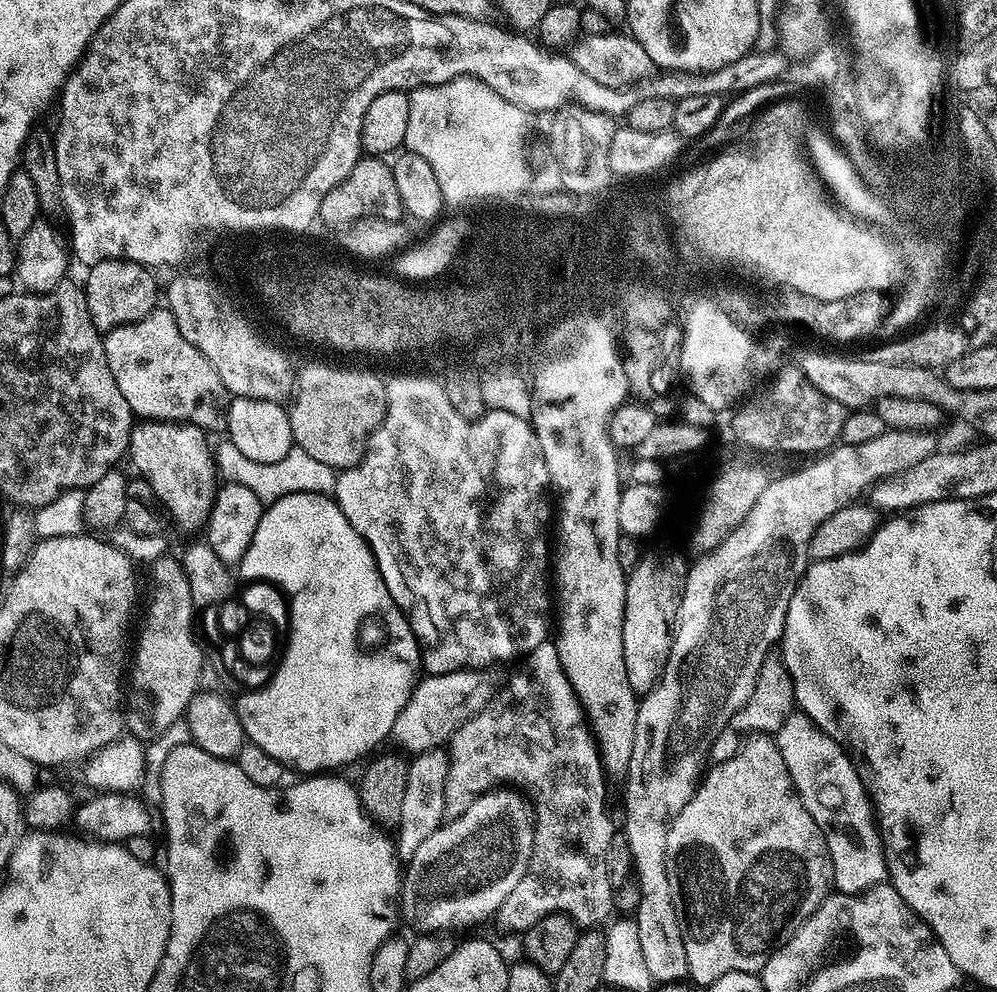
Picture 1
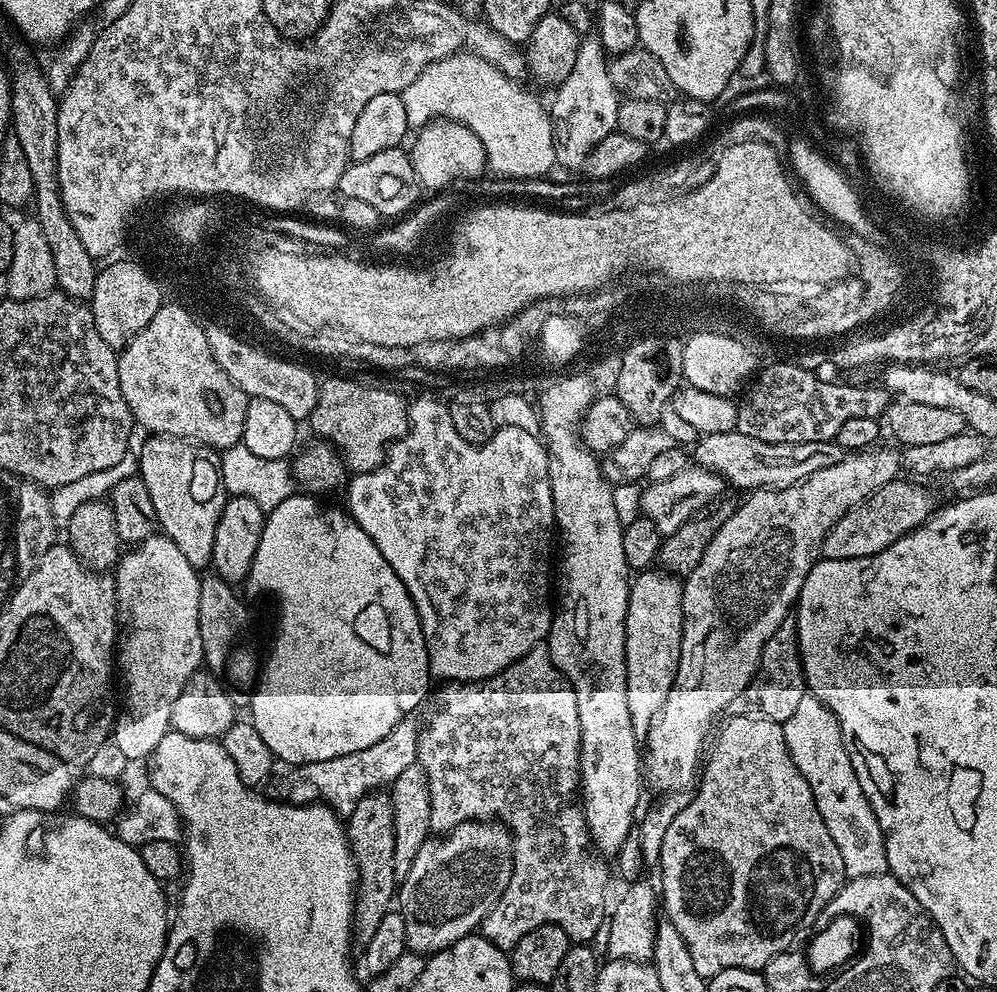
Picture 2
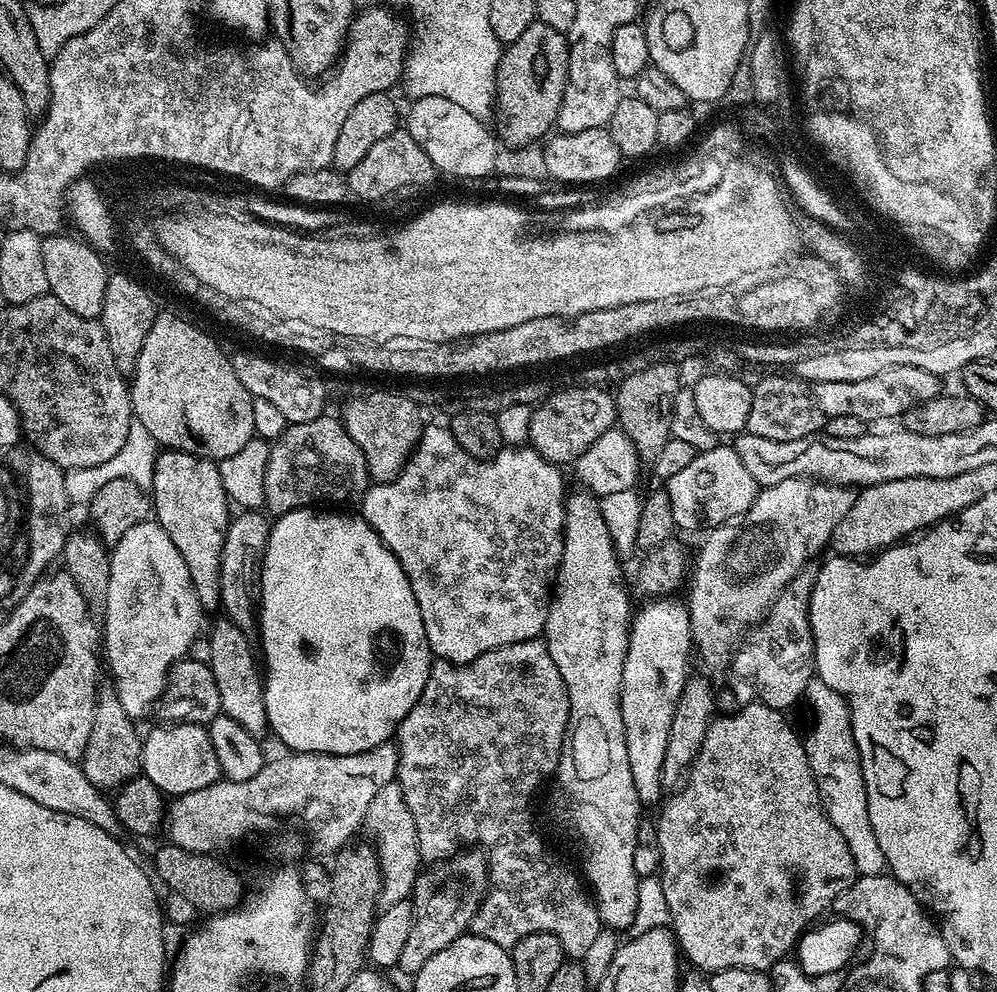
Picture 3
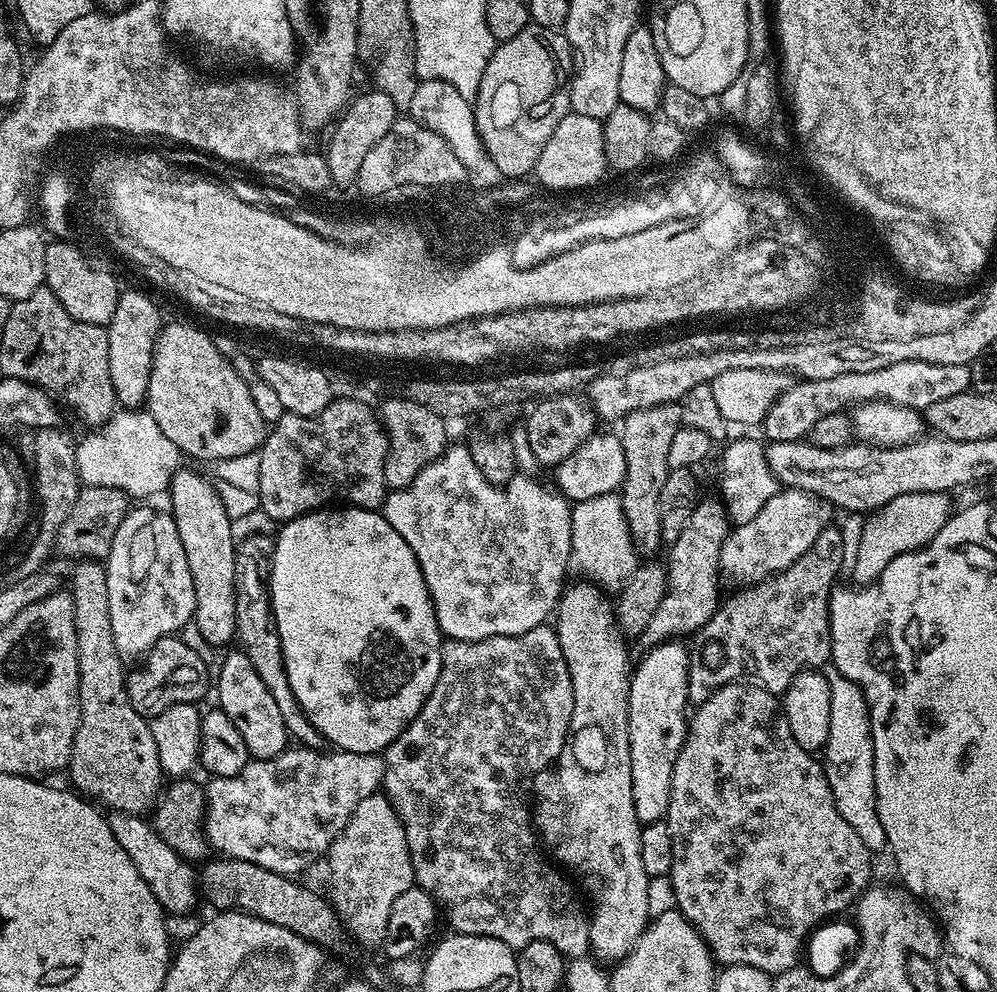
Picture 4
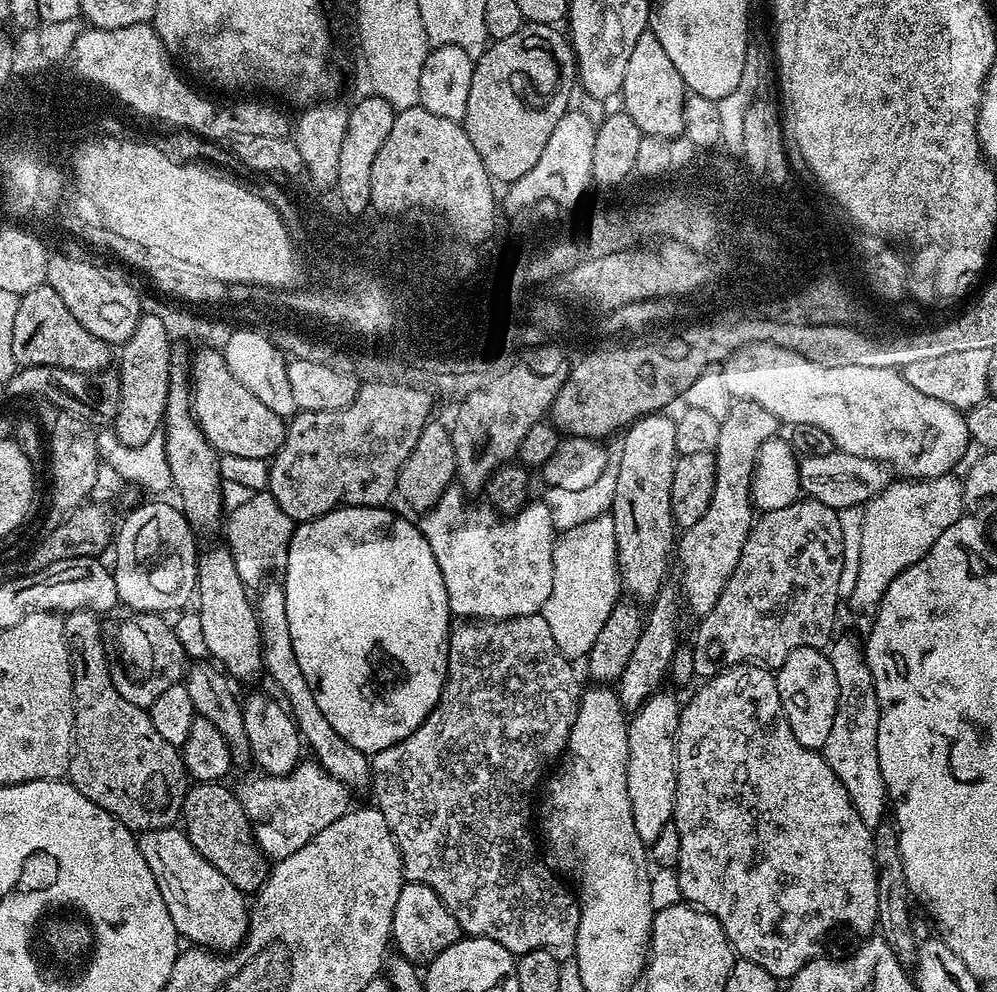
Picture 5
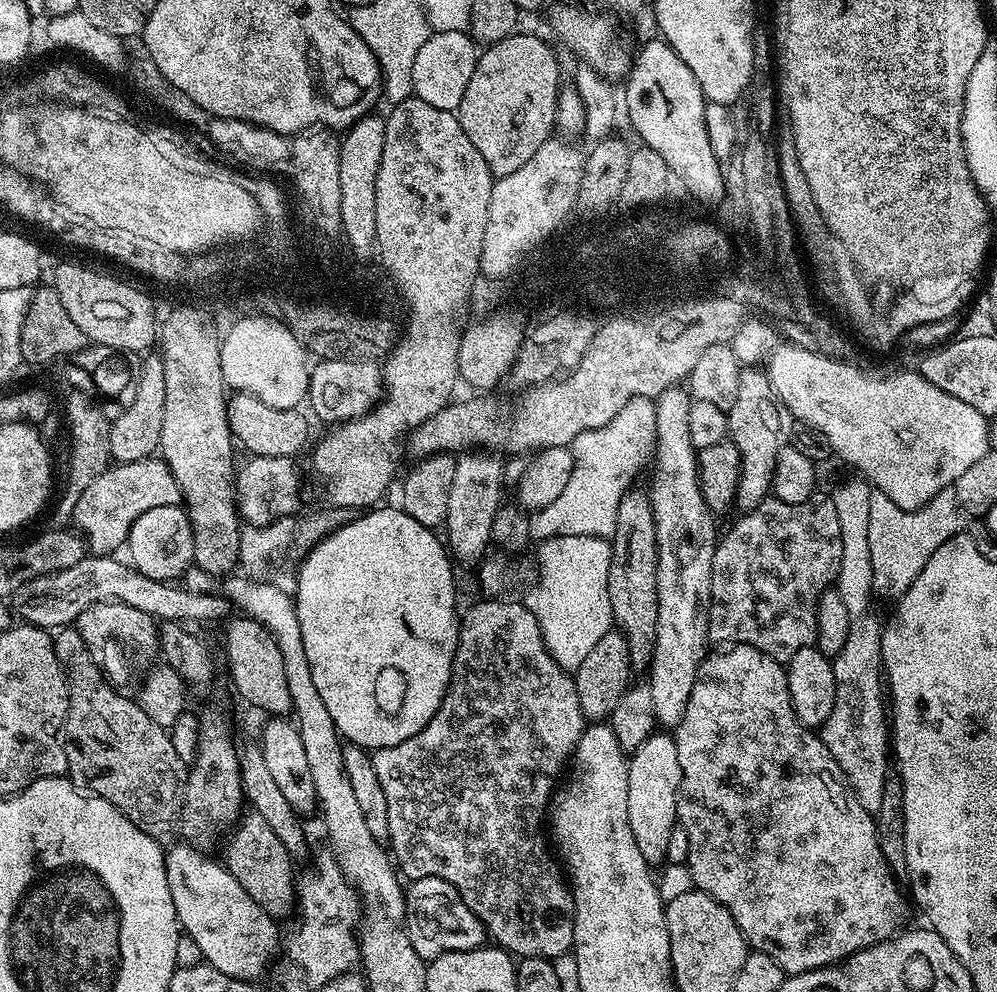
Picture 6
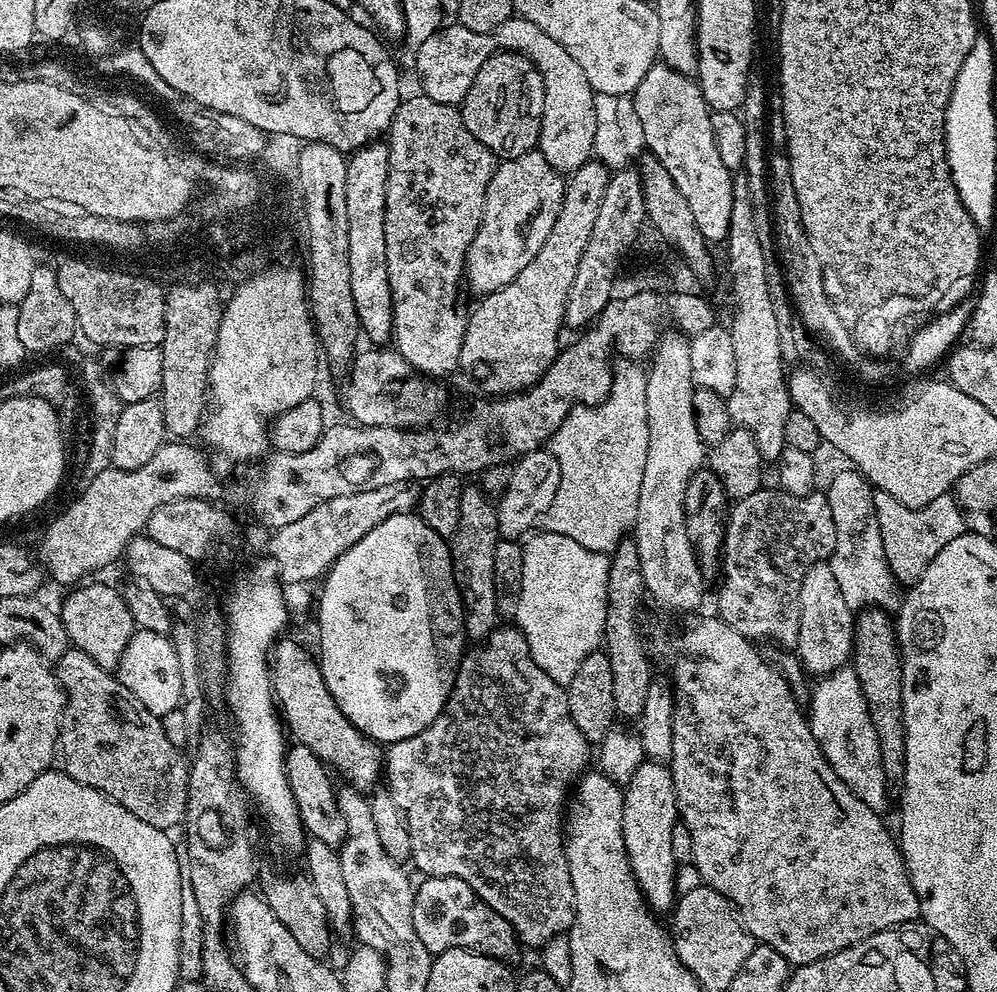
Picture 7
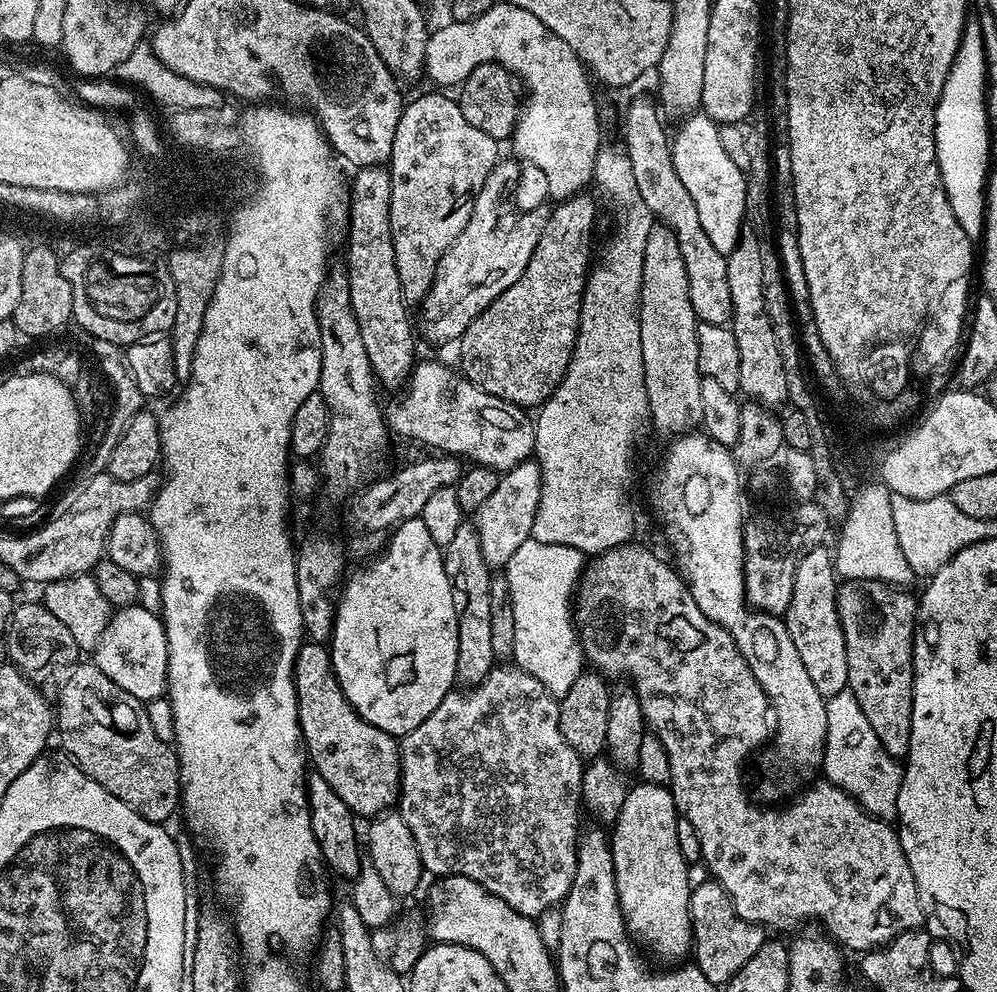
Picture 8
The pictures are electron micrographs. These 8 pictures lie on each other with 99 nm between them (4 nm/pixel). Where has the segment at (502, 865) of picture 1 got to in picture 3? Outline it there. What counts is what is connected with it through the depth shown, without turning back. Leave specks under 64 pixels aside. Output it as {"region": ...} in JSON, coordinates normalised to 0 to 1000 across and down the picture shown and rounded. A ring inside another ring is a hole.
{"region":[[[462,857],[456,863],[426,874],[416,884],[415,890],[417,892],[413,895],[413,903],[411,902],[413,912],[411,946],[407,946],[407,954],[403,954],[399,973],[400,979],[410,980],[410,982],[421,980],[423,974],[427,974],[427,970],[431,970],[431,966],[435,966],[435,962],[439,962],[439,958],[447,958],[447,954],[451,954],[451,950],[455,950],[460,944],[466,943],[470,939],[473,926],[481,915],[481,910],[489,902],[489,864],[481,857]]]}

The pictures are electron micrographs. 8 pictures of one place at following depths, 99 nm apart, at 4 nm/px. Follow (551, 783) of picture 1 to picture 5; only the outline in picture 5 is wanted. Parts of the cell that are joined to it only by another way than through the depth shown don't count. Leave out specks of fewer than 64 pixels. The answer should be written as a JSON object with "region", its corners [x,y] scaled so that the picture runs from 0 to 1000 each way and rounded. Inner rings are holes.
{"region":[[[545,619],[462,629],[465,629],[462,633],[452,634],[449,643],[449,685],[445,689],[441,707],[429,721],[427,728],[423,728],[423,732],[419,732],[419,736],[415,736],[415,740],[408,742],[402,750],[391,752],[372,763],[371,794],[372,797],[377,797],[375,810],[387,825],[397,846],[397,852],[401,854],[406,888],[431,893],[431,897],[435,897],[441,908],[455,920],[464,941],[469,944],[491,946],[502,954],[508,954],[508,958],[516,962],[548,956],[563,970],[573,968],[578,963],[582,912],[575,896],[551,874],[543,861],[539,844],[536,842],[534,797],[537,796],[542,781],[549,776],[550,769],[554,765],[557,767],[569,755],[572,736],[576,732],[579,720],[582,719],[584,693],[582,694],[581,688],[578,686],[578,677],[574,674],[577,673],[575,666],[560,655],[560,647],[556,647],[556,639],[552,639],[552,631],[548,631]]]}

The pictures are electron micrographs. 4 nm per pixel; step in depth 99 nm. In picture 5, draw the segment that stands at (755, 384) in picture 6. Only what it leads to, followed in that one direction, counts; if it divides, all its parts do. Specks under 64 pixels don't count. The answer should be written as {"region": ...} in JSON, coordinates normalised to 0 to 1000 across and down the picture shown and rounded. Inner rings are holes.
{"region":[[[755,403],[735,406],[732,417],[728,417],[722,427],[723,436],[716,455],[718,485],[715,500],[704,522],[685,533],[676,556],[677,564],[682,564],[682,573],[686,576],[686,582],[682,585],[686,605],[702,623],[714,616],[716,607],[720,607],[720,599],[724,599],[732,579],[736,579],[736,571],[740,571],[744,550],[756,527],[754,479],[758,473],[758,463],[768,445],[780,435],[778,419]]]}

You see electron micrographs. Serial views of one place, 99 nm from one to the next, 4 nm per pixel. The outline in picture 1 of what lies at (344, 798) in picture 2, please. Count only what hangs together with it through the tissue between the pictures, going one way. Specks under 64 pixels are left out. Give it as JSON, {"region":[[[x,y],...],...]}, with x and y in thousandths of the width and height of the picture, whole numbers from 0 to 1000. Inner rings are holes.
{"region":[[[466,675],[442,681],[426,680],[411,700],[403,720],[393,733],[392,745],[409,760],[432,758],[448,751],[454,740],[475,720],[479,720],[493,707],[495,693],[490,678],[485,675]]]}

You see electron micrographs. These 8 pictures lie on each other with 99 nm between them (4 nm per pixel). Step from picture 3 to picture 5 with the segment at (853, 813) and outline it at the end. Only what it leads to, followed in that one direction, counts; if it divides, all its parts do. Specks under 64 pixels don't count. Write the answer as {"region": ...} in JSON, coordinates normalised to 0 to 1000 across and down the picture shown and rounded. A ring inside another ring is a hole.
{"region":[[[840,640],[830,650],[828,658],[841,685],[841,710],[824,761],[845,792],[849,792],[849,800],[853,800],[857,817],[861,817],[861,825],[865,825],[865,829],[869,829],[869,833],[877,837],[888,826],[887,815],[889,819],[893,810],[885,776],[881,772],[883,713],[877,696],[877,683],[873,679],[873,671],[869,667],[862,644]]]}

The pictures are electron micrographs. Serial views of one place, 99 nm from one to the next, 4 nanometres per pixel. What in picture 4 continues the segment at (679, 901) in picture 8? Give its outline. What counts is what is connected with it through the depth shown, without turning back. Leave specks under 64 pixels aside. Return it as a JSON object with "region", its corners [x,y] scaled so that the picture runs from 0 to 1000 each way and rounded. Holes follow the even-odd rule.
{"region":[[[681,644],[655,649],[642,666],[637,666],[630,686],[630,747],[632,748],[632,788],[636,800],[636,821],[643,832],[666,827],[670,822],[676,768],[690,741],[686,713],[690,710],[690,658]]]}

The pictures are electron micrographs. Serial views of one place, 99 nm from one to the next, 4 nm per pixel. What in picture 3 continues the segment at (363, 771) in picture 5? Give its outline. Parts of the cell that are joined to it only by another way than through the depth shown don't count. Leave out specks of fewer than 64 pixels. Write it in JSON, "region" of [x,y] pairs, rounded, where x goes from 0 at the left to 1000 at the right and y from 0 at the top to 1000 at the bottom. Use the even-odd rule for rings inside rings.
{"region":[[[241,514],[230,523],[229,533],[225,536],[223,550],[223,575],[221,576],[221,603],[223,613],[228,624],[234,625],[242,631],[254,628],[255,617],[247,610],[255,605],[255,590],[259,585],[259,578],[265,559],[265,552],[269,548],[269,539],[273,536],[270,521],[261,514]]]}

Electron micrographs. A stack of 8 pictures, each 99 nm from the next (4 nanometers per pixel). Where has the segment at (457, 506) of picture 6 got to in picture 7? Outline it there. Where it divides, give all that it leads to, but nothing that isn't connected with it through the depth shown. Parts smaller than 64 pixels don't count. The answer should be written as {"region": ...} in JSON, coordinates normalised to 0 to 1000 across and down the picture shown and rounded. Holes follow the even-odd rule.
{"region":[[[480,490],[466,491],[461,501],[459,534],[455,534],[451,541],[453,578],[465,611],[466,642],[473,647],[483,647],[499,632],[495,603],[495,550],[503,543],[502,531],[497,526],[497,508]]]}

